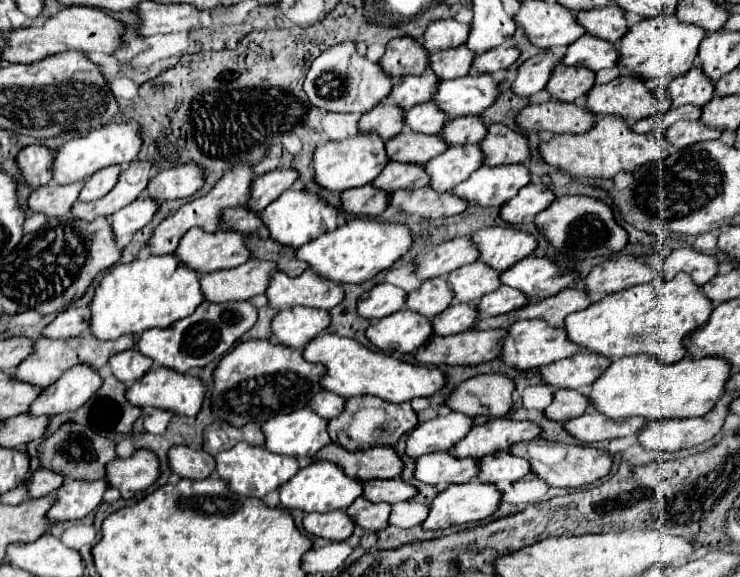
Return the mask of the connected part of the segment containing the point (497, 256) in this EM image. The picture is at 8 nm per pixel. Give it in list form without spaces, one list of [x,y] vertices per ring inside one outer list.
[[[484,227],[472,235],[472,241],[478,243],[480,261],[498,271],[510,269],[538,247],[534,235],[514,227]]]

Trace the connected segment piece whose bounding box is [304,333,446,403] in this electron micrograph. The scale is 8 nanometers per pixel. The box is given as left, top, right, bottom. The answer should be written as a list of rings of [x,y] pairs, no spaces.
[[[320,333],[318,337],[314,337],[304,347],[304,359],[310,363],[326,365],[328,373],[322,379],[322,389],[330,389],[346,399],[356,395],[376,395],[386,401],[404,403],[414,397],[432,397],[446,383],[446,375],[438,367],[412,365],[396,359],[394,355],[372,351],[356,339],[340,337],[336,333]]]

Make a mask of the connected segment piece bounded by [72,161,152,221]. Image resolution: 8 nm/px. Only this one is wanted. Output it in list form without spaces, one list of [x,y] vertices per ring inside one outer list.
[[[132,161],[122,173],[116,183],[116,187],[104,195],[102,199],[82,203],[78,201],[72,209],[74,217],[80,217],[84,221],[94,221],[96,217],[110,217],[124,205],[132,203],[142,195],[142,191],[150,183],[150,171],[152,163],[150,161]]]

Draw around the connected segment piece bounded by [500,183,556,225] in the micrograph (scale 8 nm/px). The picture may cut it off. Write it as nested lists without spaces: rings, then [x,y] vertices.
[[[530,183],[522,187],[518,195],[512,197],[506,205],[502,205],[500,217],[510,225],[518,225],[524,219],[536,217],[540,211],[550,207],[554,199],[554,191],[548,189],[544,183]]]

